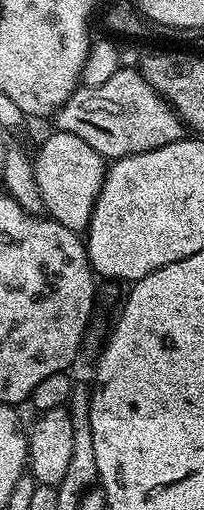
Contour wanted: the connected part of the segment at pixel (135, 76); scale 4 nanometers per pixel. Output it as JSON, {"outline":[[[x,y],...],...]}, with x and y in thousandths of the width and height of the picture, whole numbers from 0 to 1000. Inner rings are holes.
{"outline":[[[598,131],[564,143],[564,151],[505,159],[505,167],[402,169],[363,178],[353,190],[279,216],[270,239],[279,239],[275,255],[368,261],[368,269],[426,276],[446,292],[466,292],[534,316],[598,312],[662,300],[721,300],[799,284],[838,284],[838,276],[882,273],[897,265],[887,233],[828,208],[828,200],[740,175],[730,161],[691,149],[686,137],[647,131]]]}

